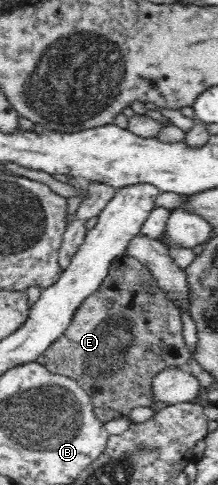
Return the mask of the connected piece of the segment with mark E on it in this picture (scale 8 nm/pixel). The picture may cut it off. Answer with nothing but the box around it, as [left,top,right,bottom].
[43,256,190,423]

